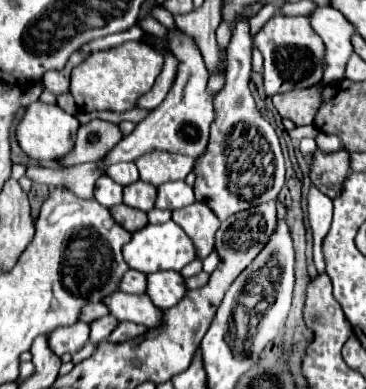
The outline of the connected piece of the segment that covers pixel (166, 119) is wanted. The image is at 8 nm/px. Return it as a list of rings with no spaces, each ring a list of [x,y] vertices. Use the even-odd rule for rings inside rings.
[[[168,32],[168,38],[156,38],[154,46],[160,52],[170,52],[178,60],[178,72],[174,86],[170,88],[164,102],[154,108],[136,128],[132,134],[124,136],[122,142],[118,142],[104,158],[104,168],[114,162],[134,162],[138,156],[152,152],[152,150],[164,150],[164,152],[176,152],[186,154],[192,158],[198,158],[206,150],[210,124],[214,120],[214,108],[212,108],[212,94],[206,90],[208,84],[208,72],[204,66],[202,52],[194,38],[184,36],[182,32]]]

